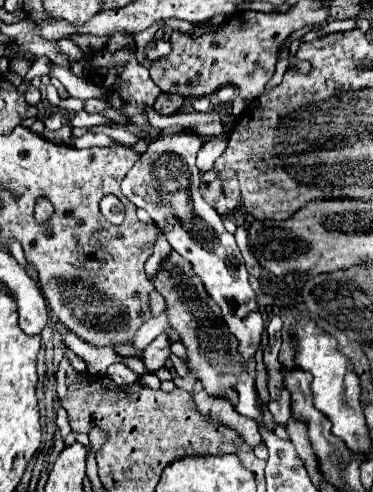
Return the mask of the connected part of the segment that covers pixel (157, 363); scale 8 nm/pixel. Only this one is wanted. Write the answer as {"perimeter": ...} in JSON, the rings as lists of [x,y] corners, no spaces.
{"perimeter":[[[160,334],[150,346],[146,346],[144,350],[144,366],[150,372],[160,370],[166,360],[170,358],[170,346],[172,346],[172,338],[168,334]]]}

